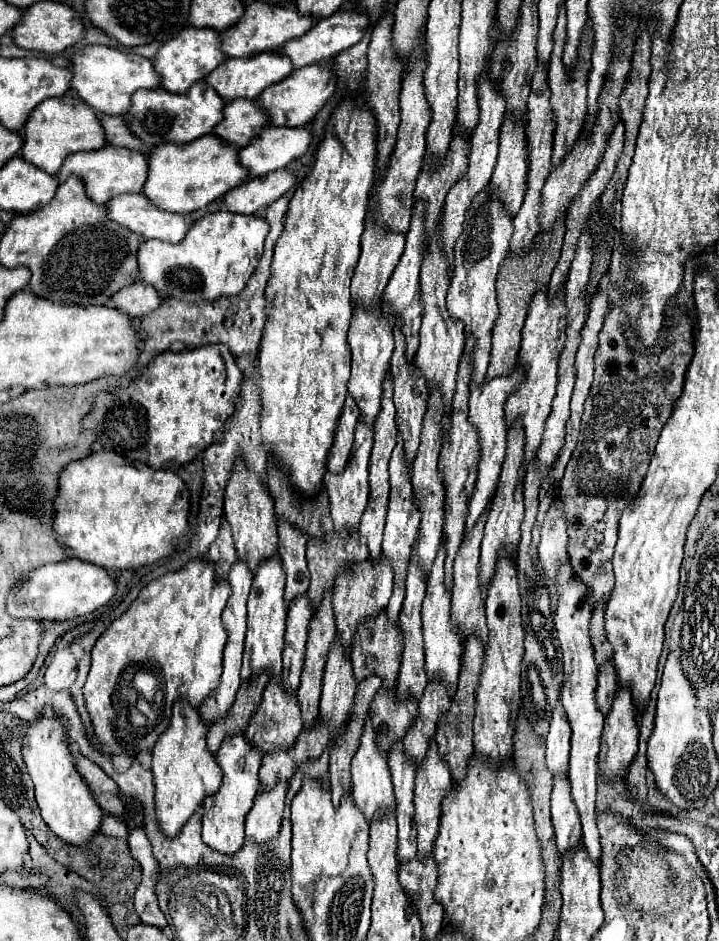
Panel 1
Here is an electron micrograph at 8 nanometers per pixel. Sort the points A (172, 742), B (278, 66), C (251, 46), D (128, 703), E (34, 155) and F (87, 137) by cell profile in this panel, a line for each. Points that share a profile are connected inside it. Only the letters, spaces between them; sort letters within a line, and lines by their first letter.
A
B
C
D
E F

